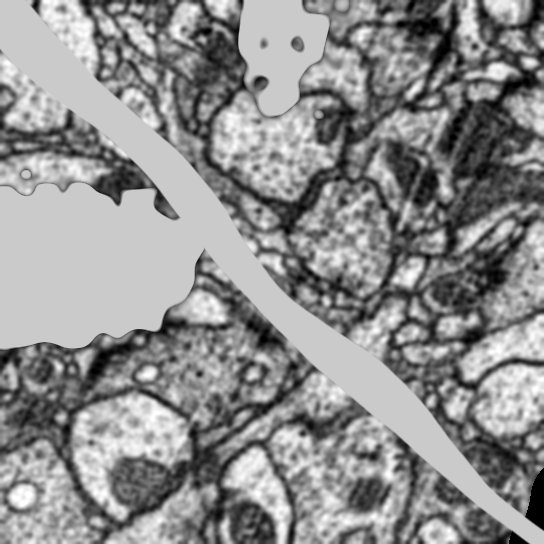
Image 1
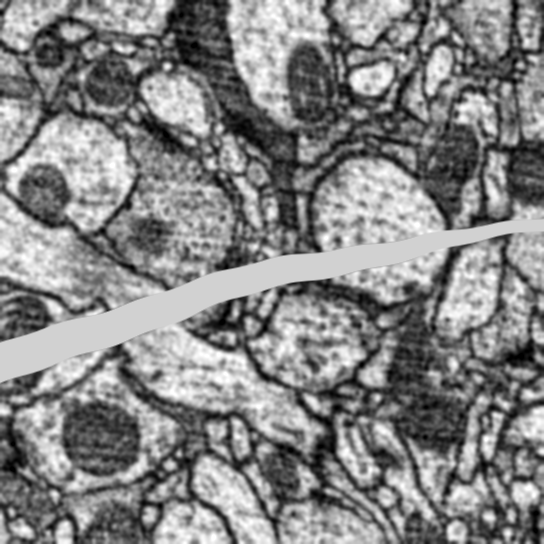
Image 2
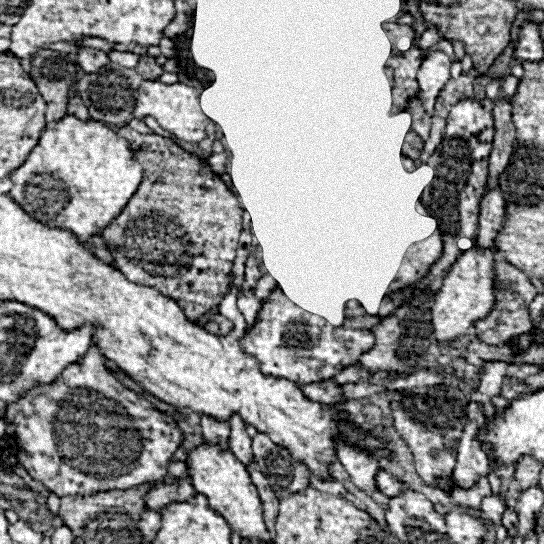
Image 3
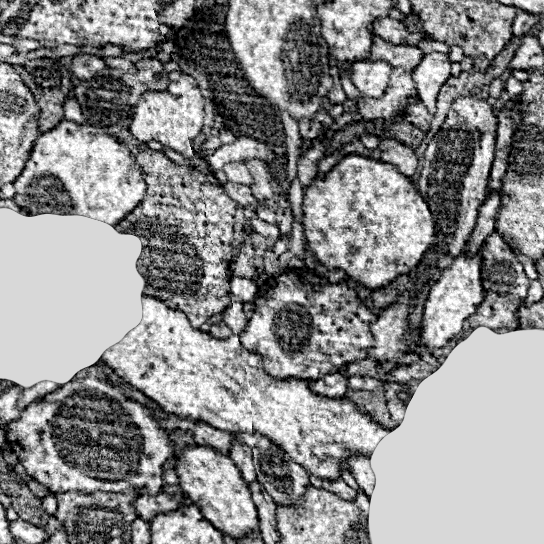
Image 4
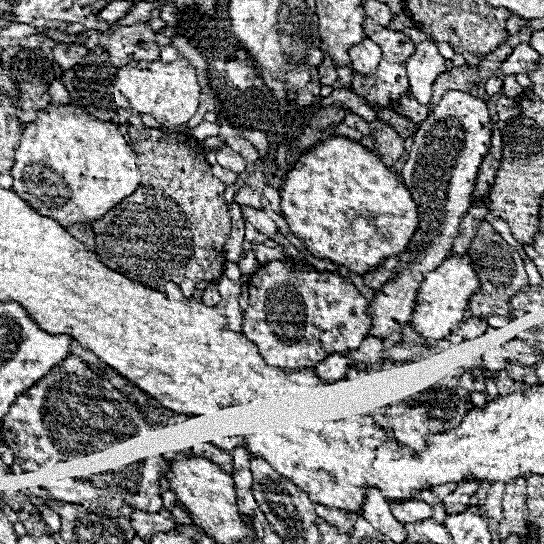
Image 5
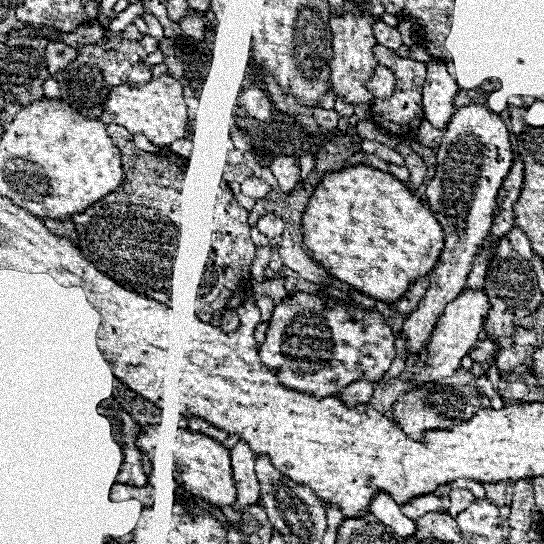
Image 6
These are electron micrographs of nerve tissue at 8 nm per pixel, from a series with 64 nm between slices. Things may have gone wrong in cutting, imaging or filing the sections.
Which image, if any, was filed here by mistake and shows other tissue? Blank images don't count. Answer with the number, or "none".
none

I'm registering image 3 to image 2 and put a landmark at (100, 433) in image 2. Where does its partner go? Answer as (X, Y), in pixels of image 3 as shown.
(98, 428)

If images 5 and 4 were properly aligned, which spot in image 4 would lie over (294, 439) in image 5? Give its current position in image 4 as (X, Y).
(290, 419)

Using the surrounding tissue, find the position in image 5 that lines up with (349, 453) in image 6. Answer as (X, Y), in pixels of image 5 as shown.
(343, 464)

